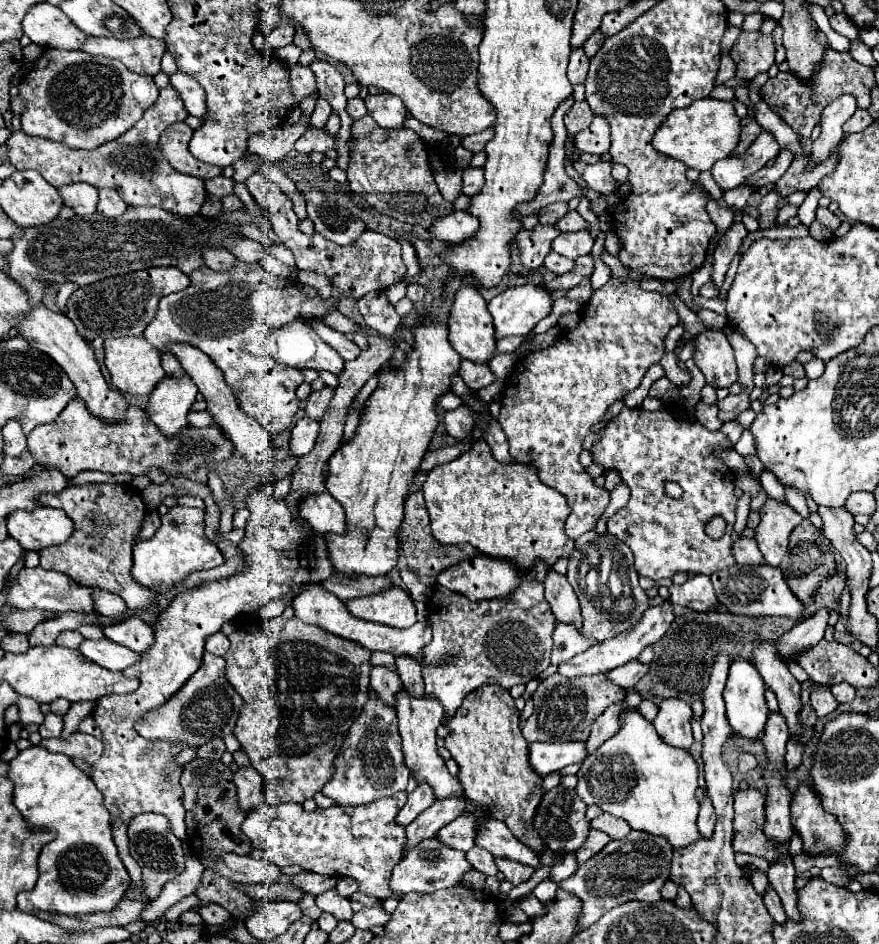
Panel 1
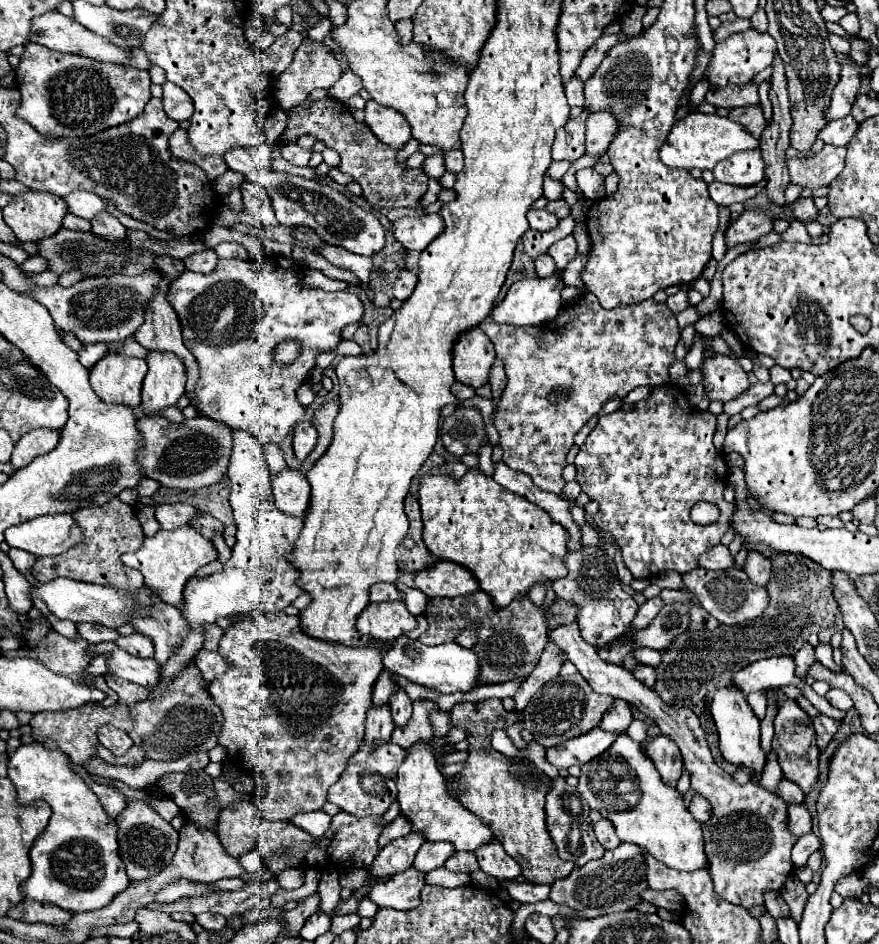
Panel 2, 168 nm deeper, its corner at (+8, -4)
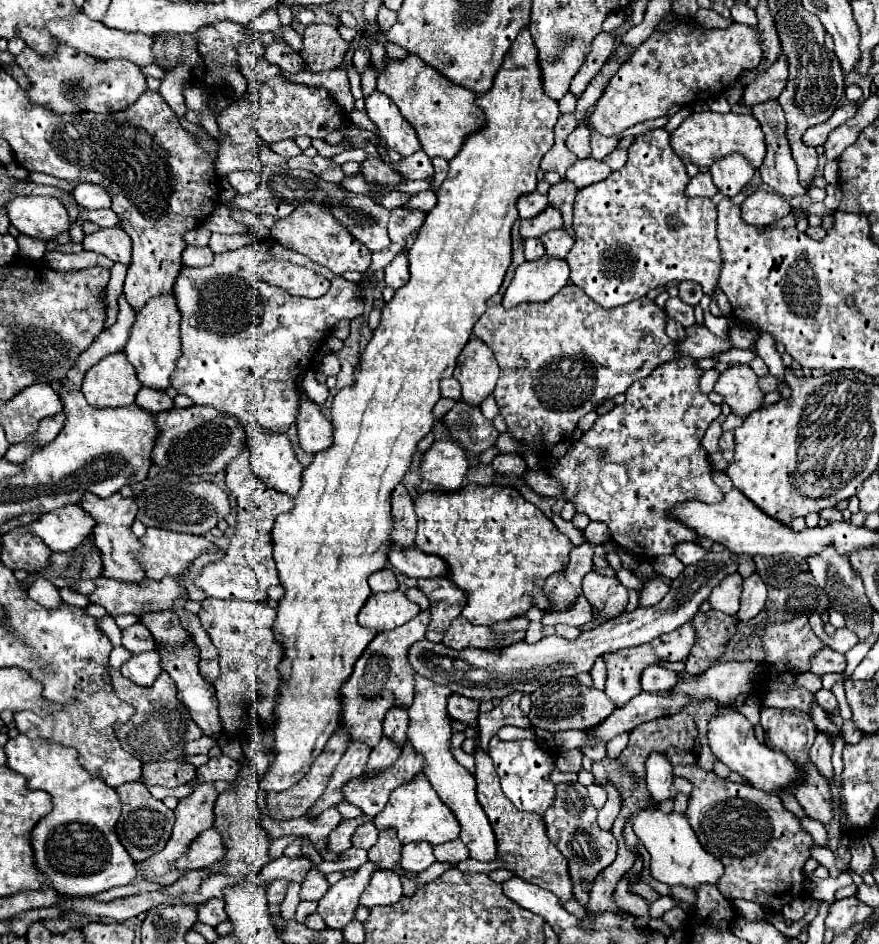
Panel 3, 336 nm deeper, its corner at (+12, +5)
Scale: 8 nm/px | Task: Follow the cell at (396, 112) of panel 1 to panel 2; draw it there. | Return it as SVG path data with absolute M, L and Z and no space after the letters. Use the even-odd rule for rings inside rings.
M368 101L364 113L366 113L366 125L388 147L402 149L412 139L408 121L396 109L382 107L376 101Z

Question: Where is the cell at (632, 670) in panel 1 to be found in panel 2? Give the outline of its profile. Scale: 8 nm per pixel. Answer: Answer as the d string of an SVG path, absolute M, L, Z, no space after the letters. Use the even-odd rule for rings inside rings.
M648 665L636 667L634 677L636 677L638 681L642 681L646 687L654 687L654 683L656 683L656 671L654 671L654 667L648 667Z

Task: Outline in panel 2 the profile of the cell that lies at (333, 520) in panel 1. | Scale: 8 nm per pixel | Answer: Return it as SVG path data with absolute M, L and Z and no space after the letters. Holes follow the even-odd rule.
M282 469L280 473L270 475L274 501L280 511L294 517L304 517L310 499L310 485L306 477L296 469Z

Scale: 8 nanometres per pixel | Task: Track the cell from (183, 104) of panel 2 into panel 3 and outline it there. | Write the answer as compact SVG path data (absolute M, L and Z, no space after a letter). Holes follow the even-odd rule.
M178 66L176 70L166 72L166 76L160 80L160 96L164 98L164 102L178 114L184 116L186 114L186 104L184 104L184 84L188 82L190 74L188 68Z

